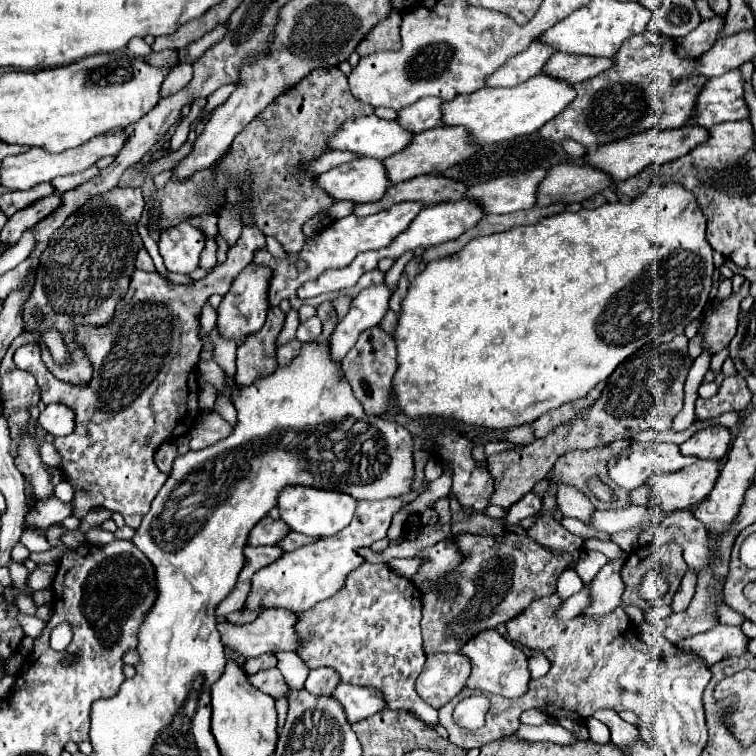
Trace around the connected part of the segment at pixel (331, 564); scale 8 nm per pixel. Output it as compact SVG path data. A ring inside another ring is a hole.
M386 498L380 502L360 500L354 520L330 538L320 538L310 546L302 546L294 552L286 552L280 560L256 572L252 578L252 590L246 600L246 608L286 608L292 612L306 612L314 604L334 596L346 584L346 576L358 568L358 564L366 562L356 550L368 548L372 542L386 538L386 530L392 524L392 516L404 508L406 502L400 498Z

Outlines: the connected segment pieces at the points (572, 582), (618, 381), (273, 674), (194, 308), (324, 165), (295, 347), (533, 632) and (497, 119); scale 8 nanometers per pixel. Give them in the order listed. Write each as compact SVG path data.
M566 568L566 572L560 574L560 578L557 580L556 594L566 600L573 594L576 594L580 588L584 586L584 582L580 580L580 576L576 574L574 568Z
M684 334L676 336L668 344L648 344L646 348L640 348L634 356L626 358L614 370L614 374L608 378L608 386L604 388L602 396L578 420L556 428L546 438L534 440L528 446L490 456L490 472L494 478L494 494L490 498L490 504L508 510L542 478L546 478L554 462L566 452L600 448L616 440L632 438L642 430L670 428L674 416L684 406L684 382L688 370L692 368L692 362L694 360L688 356L688 338Z
M278 668L262 670L262 672L254 674L254 676L248 676L248 680L250 680L252 686L256 686L258 690L262 690L262 692L274 696L274 698L286 696L288 690L290 690L290 688L286 686L286 682L284 682L284 678L282 678L282 674L280 674Z
M247 225L242 230L238 242L228 250L226 261L217 264L205 278L193 281L190 286L180 286L172 284L170 280L162 278L156 272L136 270L132 274L128 294L116 306L112 322L102 328L78 328L76 340L84 344L86 356L94 366L94 376L88 386L80 388L70 386L66 382L58 382L58 378L52 376L44 366L38 344L26 344L14 352L16 366L20 370L30 372L36 378L42 402L66 404L76 414L74 432L70 436L54 440L54 446L62 456L62 470L66 474L66 480L74 486L76 518L84 518L92 508L102 506L108 510L118 510L124 516L126 526L136 530L144 514L150 510L150 504L156 498L158 490L164 486L168 476L162 474L154 464L154 454L166 440L178 440L180 436L188 434L200 414L198 404L200 342L196 336L198 324L196 316L212 294L224 296L234 278L252 261L253 252L266 246L266 237L256 226Z
M326 152L316 162L310 162L312 164L310 170L314 170L316 174L322 174L322 172L326 172L338 164L348 164L348 162L358 160L358 158L360 156L350 156L350 152Z
M290 340L288 344L284 344L284 346L278 346L278 364L280 366L284 366L284 364L288 364L296 354L298 354L298 350L300 350L300 342L298 340Z
M556 594L540 598L514 620L506 623L508 638L542 652L552 664L550 672L538 680L530 680L526 696L520 696L518 700L490 696L486 724L476 732L464 732L452 720L452 710L458 700L470 696L470 690L464 688L454 700L438 710L438 722L448 730L448 740L452 744L458 744L460 748L480 748L486 742L510 736L518 730L520 714L528 708L538 708L555 719L572 716L584 720L590 718L590 714L598 708L612 708L622 712L628 710L628 700L640 700L640 682L646 680L634 680L634 630L624 608L616 608L614 612L598 618L576 616L574 620L560 622L556 616L560 606L562 600Z
M538 74L512 88L482 88L466 96L456 96L456 100L442 104L442 120L448 126L466 126L470 140L484 146L538 132L546 122L558 116L570 100L574 100L572 84L562 84L562 80Z

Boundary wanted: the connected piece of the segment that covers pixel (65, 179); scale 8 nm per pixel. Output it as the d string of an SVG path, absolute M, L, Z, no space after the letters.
M102 158L98 160L92 168L84 170L84 172L78 172L78 174L70 174L70 176L58 176L52 180L52 186L56 188L56 192L68 192L68 190L74 190L78 184L84 184L86 180L92 180L94 176L98 176L98 172L106 166L112 164L112 158Z

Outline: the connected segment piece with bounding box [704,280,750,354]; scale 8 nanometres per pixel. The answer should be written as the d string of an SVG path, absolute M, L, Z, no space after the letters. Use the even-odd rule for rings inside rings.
M746 280L738 294L726 298L724 302L714 302L706 310L706 332L704 332L704 348L708 348L712 354L720 352L730 344L730 340L736 334L738 326L738 314L740 314L740 302L750 294L750 282Z

